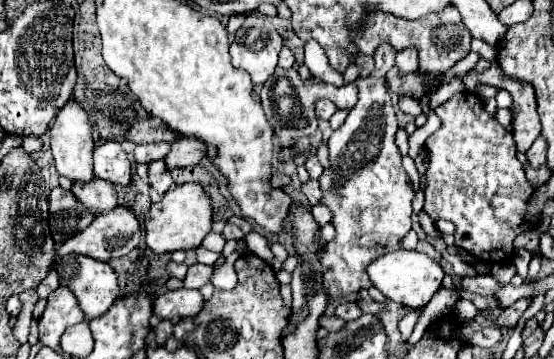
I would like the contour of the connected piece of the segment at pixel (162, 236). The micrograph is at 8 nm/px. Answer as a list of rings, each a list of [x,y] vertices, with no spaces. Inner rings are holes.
[[[184,183],[170,189],[162,201],[152,203],[146,213],[146,245],[156,253],[196,249],[212,229],[212,201],[200,183]]]

